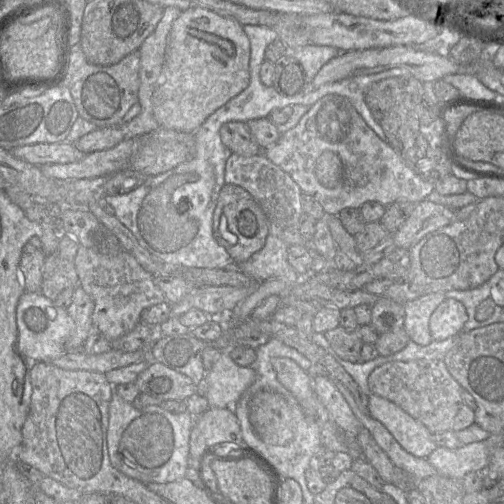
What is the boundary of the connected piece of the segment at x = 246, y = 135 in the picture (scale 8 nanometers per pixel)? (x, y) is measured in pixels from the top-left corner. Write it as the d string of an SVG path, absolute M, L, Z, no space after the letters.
M227 122L221 126L219 133L223 145L230 153L241 156L263 153L245 122Z

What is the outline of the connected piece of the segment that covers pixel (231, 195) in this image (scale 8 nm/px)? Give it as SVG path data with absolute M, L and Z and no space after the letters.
M225 184L221 189L213 213L213 236L233 261L241 264L261 250L270 232L269 222L258 203L243 188Z

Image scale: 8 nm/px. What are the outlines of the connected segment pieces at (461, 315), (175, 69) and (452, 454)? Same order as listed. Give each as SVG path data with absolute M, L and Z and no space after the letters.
M447 298L442 301L430 317L430 332L437 341L445 340L458 334L468 320L467 310L463 303Z
M191 5L173 22L165 61L153 93L153 114L159 127L194 134L218 108L250 82L250 42L235 19Z
M491 434L483 441L457 449L438 446L426 459L439 475L462 480L469 472L485 472L492 450L499 445L502 445L502 434Z

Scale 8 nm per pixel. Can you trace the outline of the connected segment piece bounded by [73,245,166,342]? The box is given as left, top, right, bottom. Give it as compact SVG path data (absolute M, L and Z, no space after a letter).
M79 245L73 264L78 286L83 288L94 304L93 327L98 328L111 342L141 323L143 311L166 301L164 293L153 281L154 276L144 270L127 251L107 256Z

